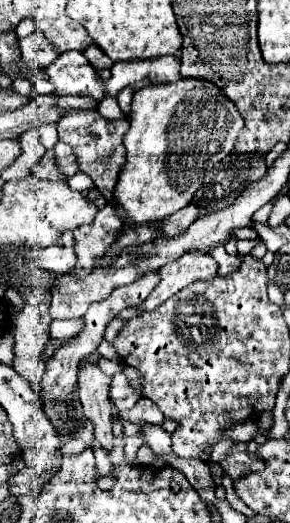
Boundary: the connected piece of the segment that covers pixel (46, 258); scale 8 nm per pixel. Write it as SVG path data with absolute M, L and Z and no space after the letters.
M66 231L54 245L40 249L38 251L38 265L52 271L54 275L70 271L76 265L72 231Z

